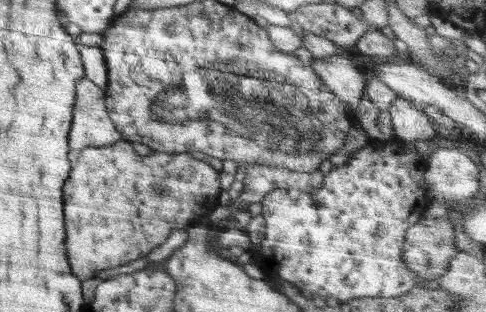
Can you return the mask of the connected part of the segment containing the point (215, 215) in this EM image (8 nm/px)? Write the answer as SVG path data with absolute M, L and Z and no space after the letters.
M249 164L242 180L243 189L235 201L228 206L218 205L208 216L212 224L219 223L234 211L245 211L251 203L261 201L276 189L295 188L307 192L309 196L322 186L324 175L321 170L311 173L291 171L283 166Z

